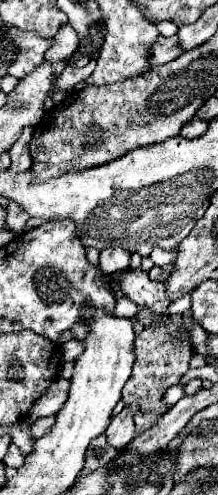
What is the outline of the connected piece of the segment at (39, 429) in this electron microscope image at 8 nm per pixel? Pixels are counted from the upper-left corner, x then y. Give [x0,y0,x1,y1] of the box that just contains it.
[31,416,56,440]

